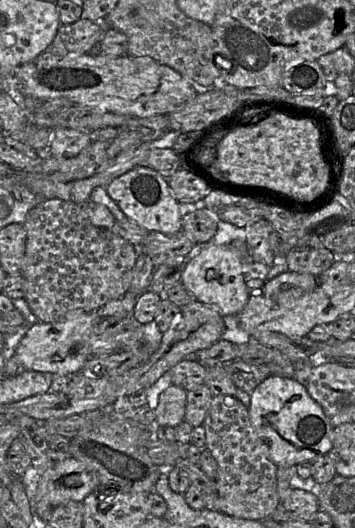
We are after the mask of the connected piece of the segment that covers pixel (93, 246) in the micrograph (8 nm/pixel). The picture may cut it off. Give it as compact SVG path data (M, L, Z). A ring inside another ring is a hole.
M58 198L41 199L37 205L29 210L25 221L23 222L23 226L26 230L26 252L21 274L25 279L24 298L39 322L49 323L61 321L66 313L75 309L85 310L86 312L95 311L109 301L122 297L129 290L139 247L131 245L112 230L94 226L89 220L87 207L85 205L76 204Z

